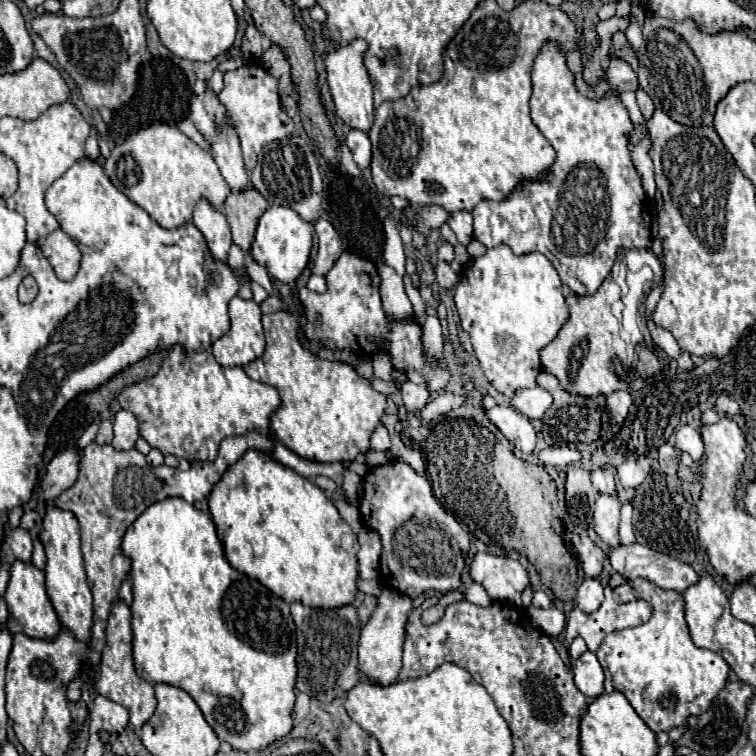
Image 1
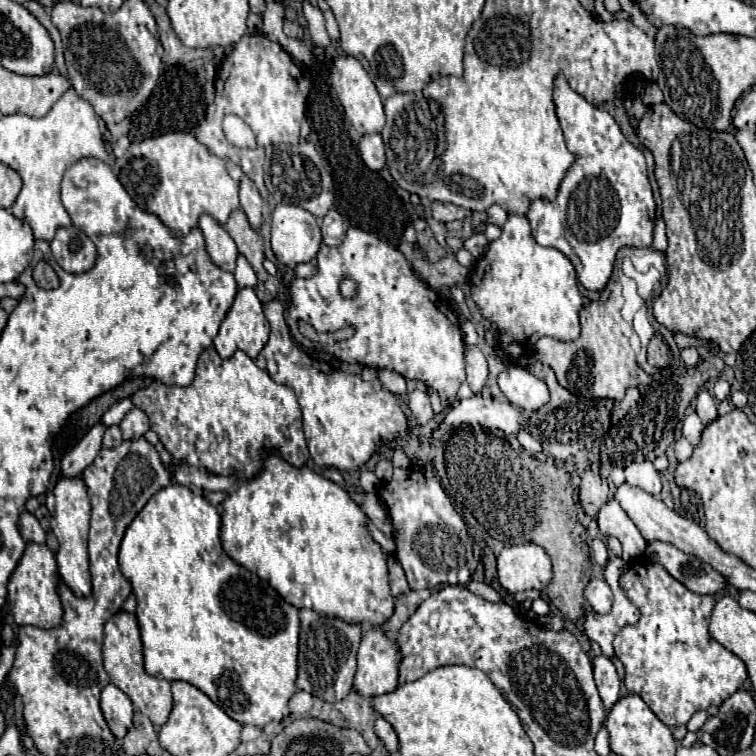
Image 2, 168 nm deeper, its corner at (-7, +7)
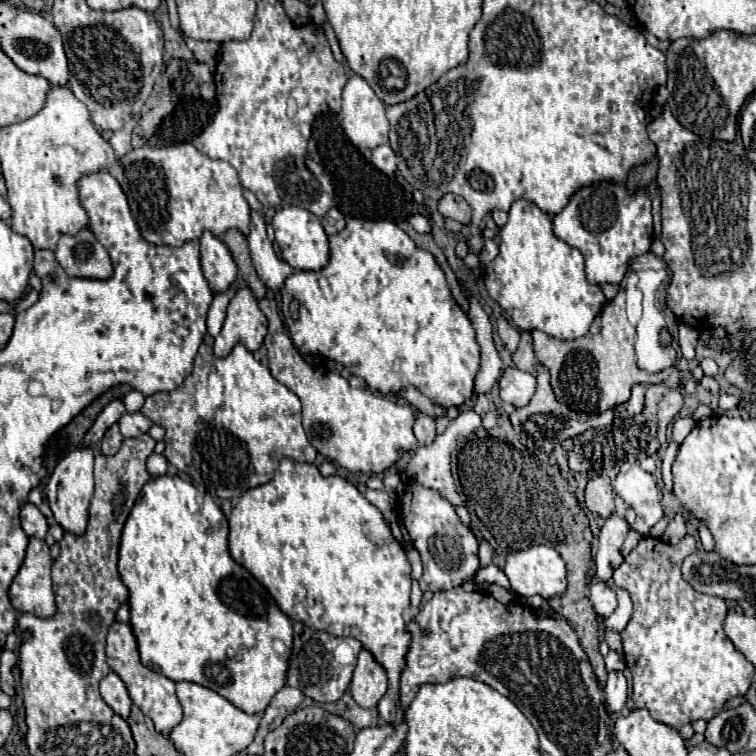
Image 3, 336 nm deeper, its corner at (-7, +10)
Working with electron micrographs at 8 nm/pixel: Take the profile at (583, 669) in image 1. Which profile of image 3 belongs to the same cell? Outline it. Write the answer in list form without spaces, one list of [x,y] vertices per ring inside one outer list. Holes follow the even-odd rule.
[[[609,672],[607,674],[603,694],[605,694],[609,714],[623,710],[625,700],[627,700],[627,680],[625,680],[623,672]]]

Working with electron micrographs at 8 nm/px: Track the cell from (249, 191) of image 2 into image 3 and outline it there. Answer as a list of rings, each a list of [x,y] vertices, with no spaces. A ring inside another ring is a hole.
[[[251,210],[251,232],[247,236],[253,264],[261,276],[261,280],[271,290],[279,290],[283,286],[283,280],[294,272],[294,269],[283,260],[277,258],[271,242],[265,234],[265,218],[261,212]]]

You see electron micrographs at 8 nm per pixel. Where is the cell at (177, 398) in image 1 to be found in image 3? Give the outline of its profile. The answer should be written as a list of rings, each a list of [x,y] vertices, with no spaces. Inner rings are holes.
[[[203,344],[195,358],[195,376],[189,376],[173,392],[147,396],[141,412],[151,422],[165,428],[167,448],[163,454],[169,464],[189,474],[193,484],[199,490],[203,486],[211,496],[235,500],[245,490],[271,480],[279,460],[293,458],[295,462],[313,462],[317,456],[317,450],[311,446],[301,426],[301,400],[285,384],[277,382],[269,368],[261,366],[243,344],[237,344],[225,358],[217,358],[213,348]]]

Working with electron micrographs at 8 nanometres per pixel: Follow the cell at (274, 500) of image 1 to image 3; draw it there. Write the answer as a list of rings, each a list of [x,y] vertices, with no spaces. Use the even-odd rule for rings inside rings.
[[[283,458],[273,480],[247,490],[231,510],[229,554],[269,590],[291,620],[331,632],[333,636],[357,638],[363,648],[375,656],[389,676],[389,692],[377,704],[379,718],[383,724],[395,724],[399,720],[399,672],[411,640],[403,622],[403,610],[409,606],[411,566],[405,558],[405,550],[383,520],[383,514],[341,476],[321,476],[315,464],[299,464],[291,458]]]

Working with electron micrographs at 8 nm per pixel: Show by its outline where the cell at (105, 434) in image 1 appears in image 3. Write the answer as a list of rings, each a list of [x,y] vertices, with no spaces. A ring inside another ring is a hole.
[[[113,424],[113,426],[105,432],[105,436],[103,436],[103,440],[101,440],[101,452],[103,452],[105,456],[111,456],[111,454],[115,454],[115,452],[121,448],[121,442],[123,442],[123,436],[121,436],[121,432],[119,432],[119,424]]]

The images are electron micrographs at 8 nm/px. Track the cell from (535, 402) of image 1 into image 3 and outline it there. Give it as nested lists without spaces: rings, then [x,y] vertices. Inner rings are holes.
[[[505,368],[499,378],[501,400],[513,404],[515,408],[527,406],[537,392],[537,378],[529,372],[517,368]]]

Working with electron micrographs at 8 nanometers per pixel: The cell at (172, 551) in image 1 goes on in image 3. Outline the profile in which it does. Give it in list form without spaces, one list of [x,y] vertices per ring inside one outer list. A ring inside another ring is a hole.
[[[167,474],[167,476],[153,478],[151,482],[147,482],[143,486],[143,492],[141,492],[139,500],[135,502],[135,506],[123,526],[123,536],[121,536],[121,544],[119,544],[119,574],[121,574],[123,584],[129,588],[129,608],[131,608],[129,624],[137,638],[141,662],[145,666],[153,668],[157,674],[161,674],[173,682],[191,680],[195,684],[203,684],[205,688],[219,692],[223,698],[227,698],[239,710],[247,712],[247,714],[261,714],[271,704],[273,696],[285,686],[289,658],[291,658],[291,646],[293,646],[293,622],[285,612],[281,612],[281,608],[275,604],[273,596],[265,590],[265,586],[261,586],[243,566],[233,562],[233,558],[229,556],[229,550],[227,550],[227,532],[229,532],[227,518],[209,494],[199,492],[191,482],[183,482],[179,476]]]

